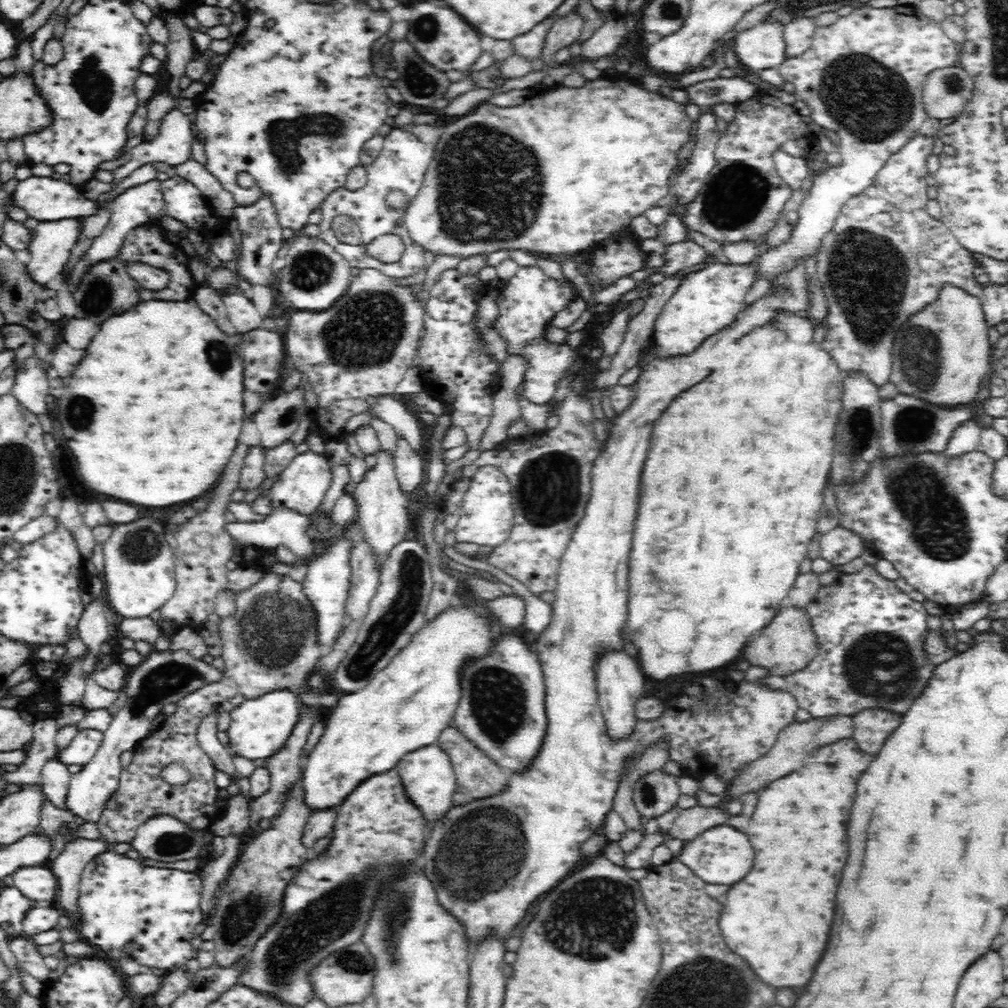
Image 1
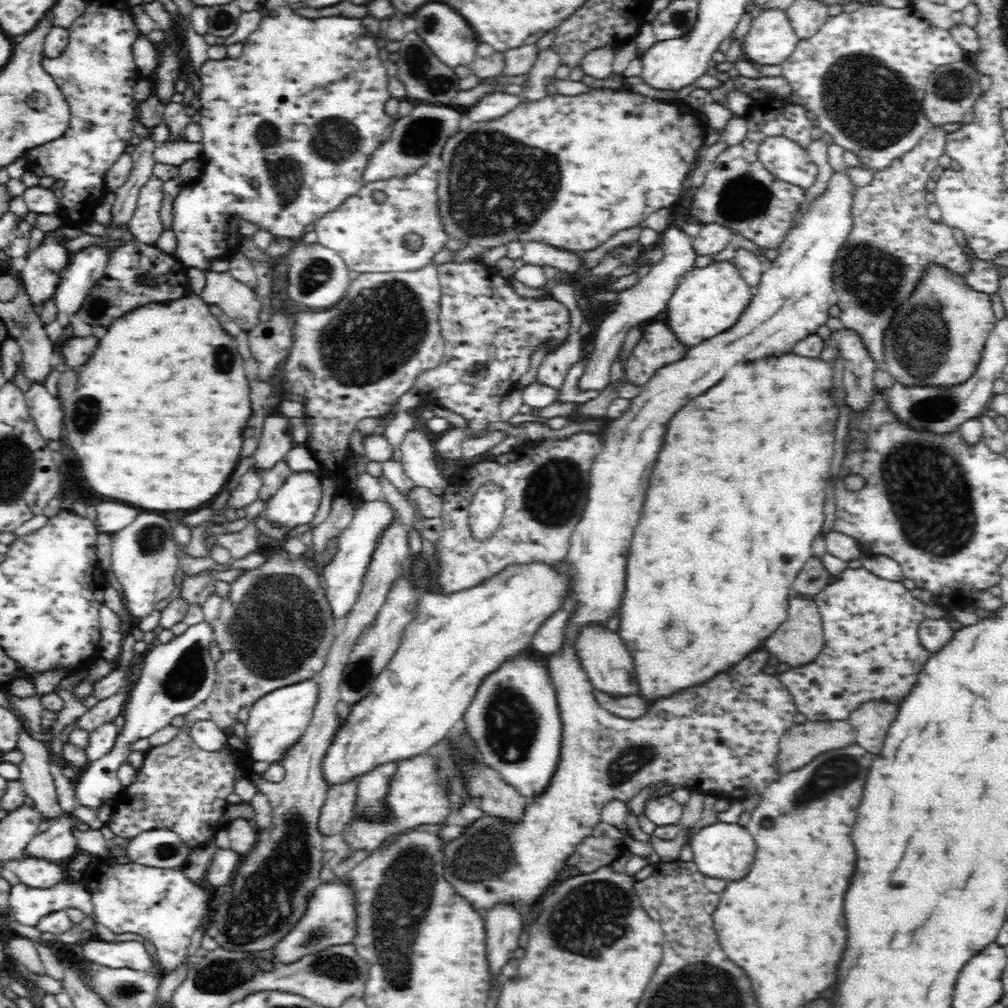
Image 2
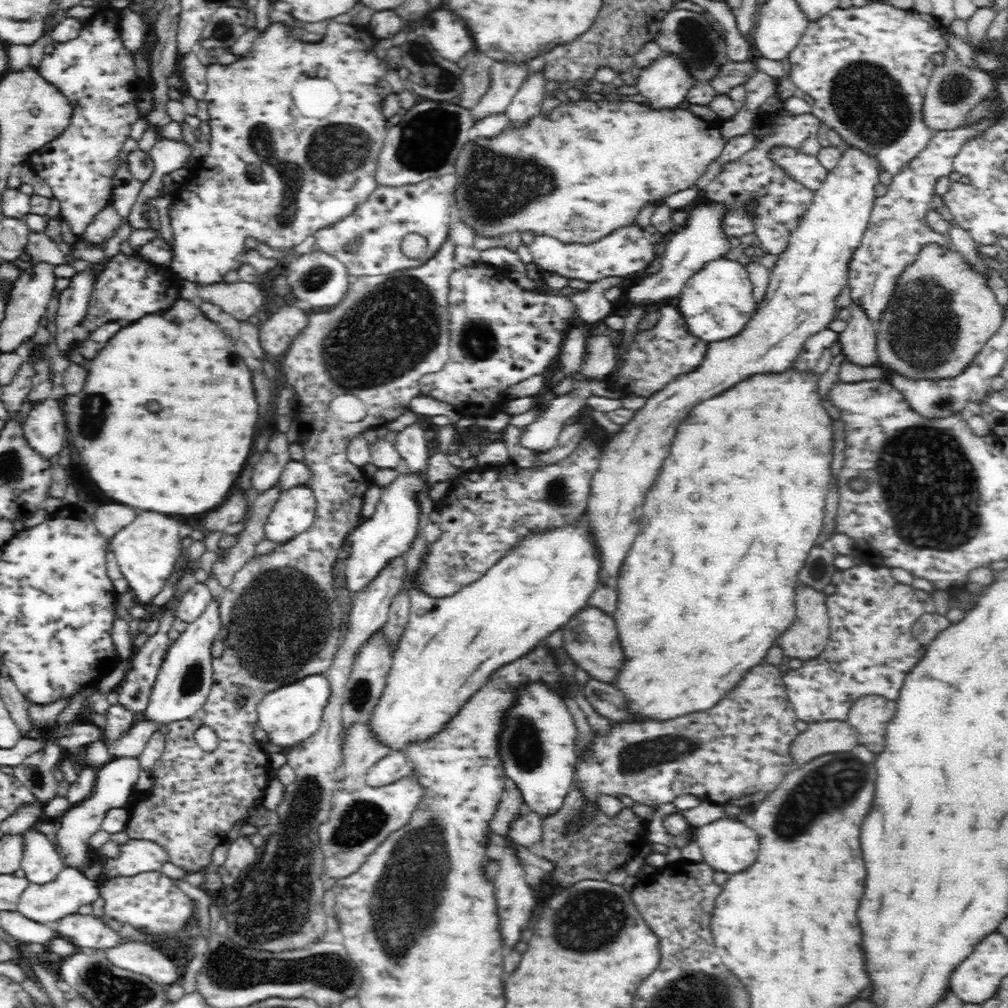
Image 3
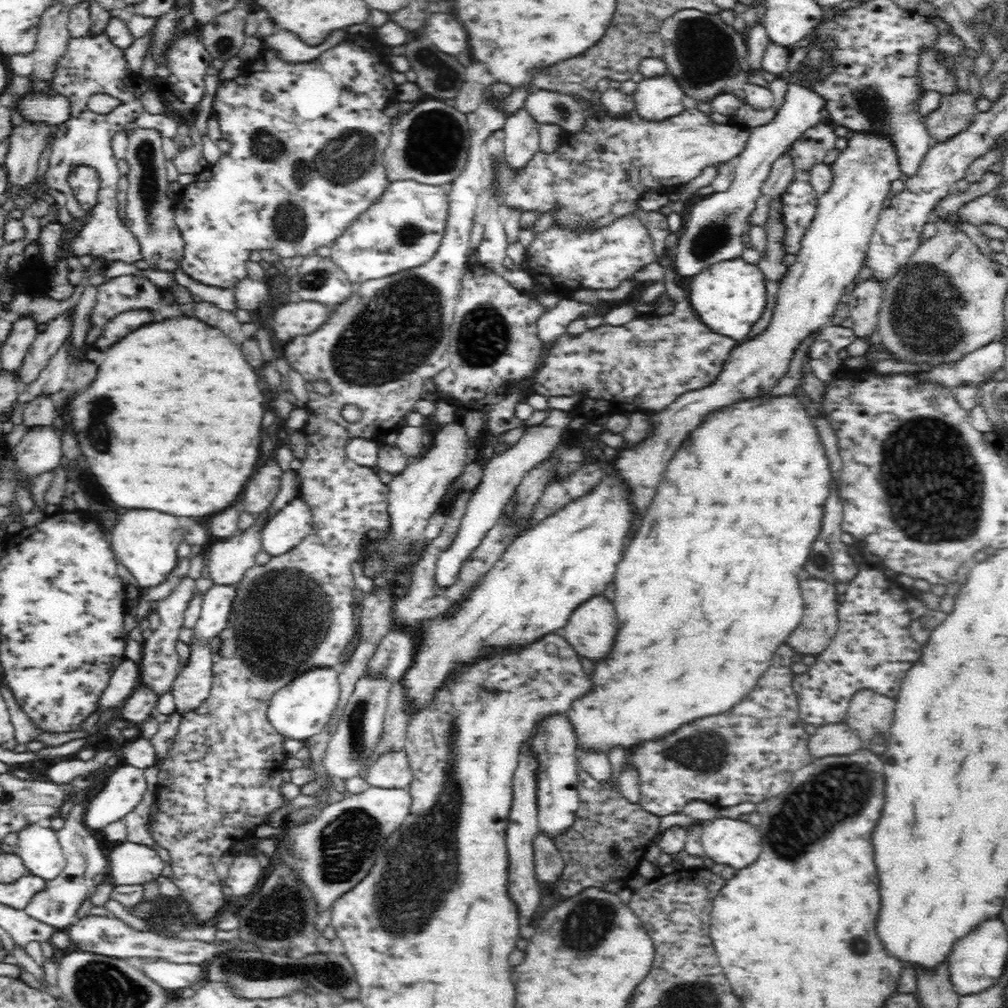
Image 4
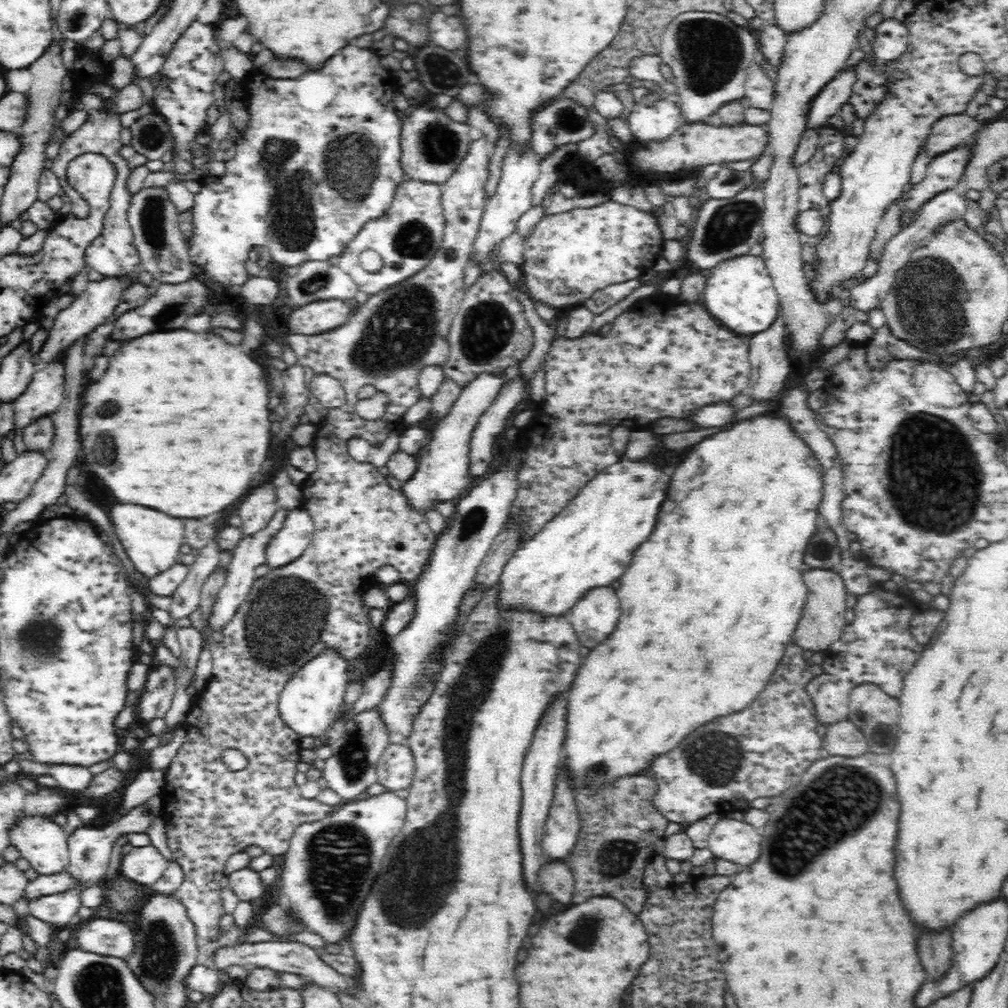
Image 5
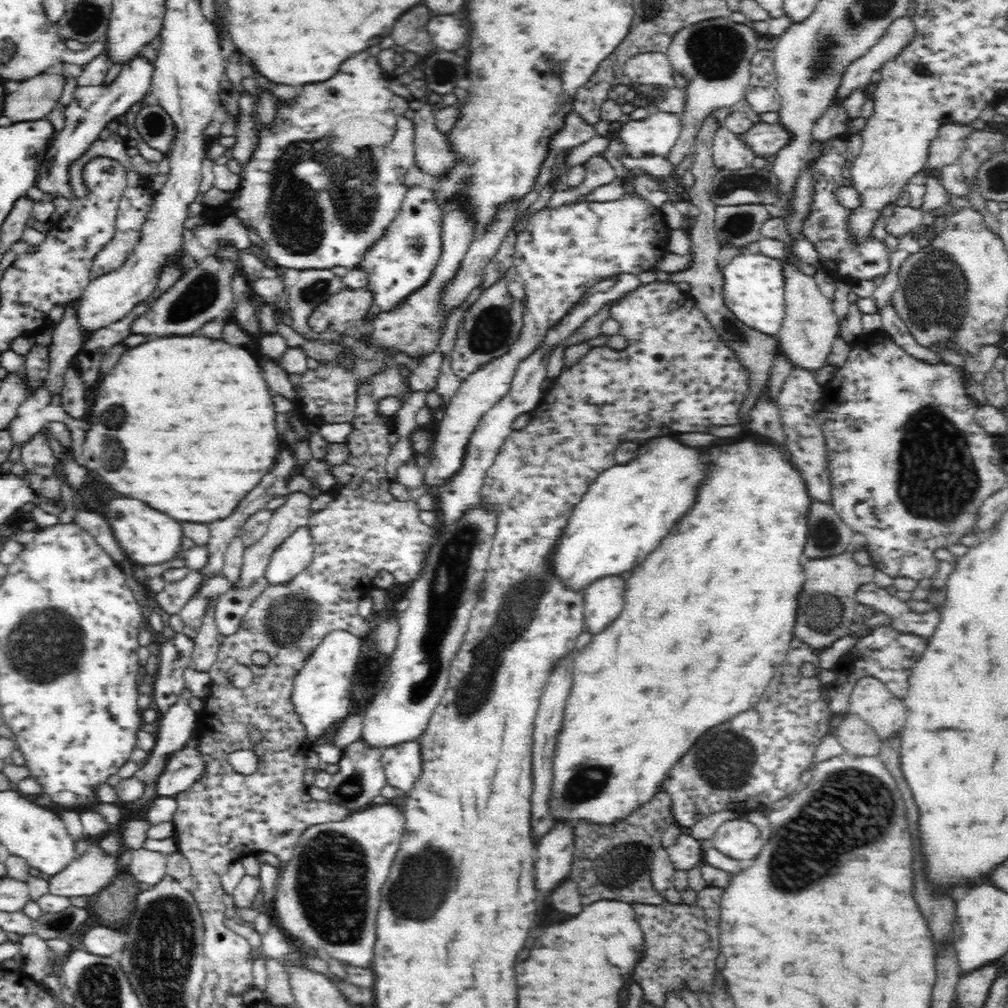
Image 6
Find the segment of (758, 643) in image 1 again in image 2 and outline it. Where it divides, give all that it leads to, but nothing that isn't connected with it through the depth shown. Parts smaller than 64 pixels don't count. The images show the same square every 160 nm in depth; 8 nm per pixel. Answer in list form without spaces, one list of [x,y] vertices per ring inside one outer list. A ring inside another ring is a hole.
[[[791,593],[789,606],[788,620],[768,638],[766,646],[772,648],[770,653],[780,662],[784,662],[791,667],[799,667],[812,662],[824,648],[823,622],[814,596]]]

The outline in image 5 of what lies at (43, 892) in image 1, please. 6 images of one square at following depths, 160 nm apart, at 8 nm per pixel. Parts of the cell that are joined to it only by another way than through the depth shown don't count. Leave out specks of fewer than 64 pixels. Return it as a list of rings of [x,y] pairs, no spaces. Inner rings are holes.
[[[34,814],[20,815],[8,832],[10,845],[20,851],[22,858],[28,860],[30,866],[43,875],[58,874],[66,870],[70,864],[68,857],[68,836],[66,828],[50,816]]]

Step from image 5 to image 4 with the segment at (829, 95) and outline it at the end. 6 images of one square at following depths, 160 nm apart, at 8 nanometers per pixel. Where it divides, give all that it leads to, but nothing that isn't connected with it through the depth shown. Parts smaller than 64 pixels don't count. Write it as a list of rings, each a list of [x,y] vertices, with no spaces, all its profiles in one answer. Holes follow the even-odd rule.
[[[790,84],[784,96],[784,103],[770,122],[748,129],[750,140],[746,151],[730,162],[735,167],[734,182],[724,192],[712,193],[694,204],[688,220],[680,224],[679,242],[674,252],[674,270],[684,278],[701,274],[712,264],[742,256],[746,249],[744,234],[753,227],[751,217],[757,210],[758,198],[762,196],[764,182],[770,176],[772,164],[796,142],[806,130],[820,124],[826,99],[814,89]]]

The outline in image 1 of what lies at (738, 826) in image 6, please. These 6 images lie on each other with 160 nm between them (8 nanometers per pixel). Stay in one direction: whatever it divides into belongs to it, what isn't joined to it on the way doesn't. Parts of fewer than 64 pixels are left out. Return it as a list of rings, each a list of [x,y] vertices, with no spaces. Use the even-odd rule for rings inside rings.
[[[722,824],[722,826],[712,826],[696,838],[685,842],[681,854],[673,859],[684,861],[684,864],[687,864],[704,882],[734,884],[734,882],[740,882],[752,870],[754,850],[748,834],[736,830],[729,824]]]

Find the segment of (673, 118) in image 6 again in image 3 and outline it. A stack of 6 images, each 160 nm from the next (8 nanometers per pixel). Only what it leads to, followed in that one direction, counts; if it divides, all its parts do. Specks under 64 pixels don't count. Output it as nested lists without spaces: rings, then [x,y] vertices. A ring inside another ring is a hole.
[[[664,52],[652,66],[641,70],[636,88],[652,110],[676,110],[695,84],[681,60]]]

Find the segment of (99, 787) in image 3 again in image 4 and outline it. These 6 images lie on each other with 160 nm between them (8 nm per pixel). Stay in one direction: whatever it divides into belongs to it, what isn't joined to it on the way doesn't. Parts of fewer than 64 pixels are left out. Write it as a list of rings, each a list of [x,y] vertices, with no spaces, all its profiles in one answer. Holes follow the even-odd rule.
[[[120,763],[106,778],[100,792],[90,800],[83,822],[92,832],[98,832],[109,824],[122,820],[142,802],[147,788],[142,770]]]

